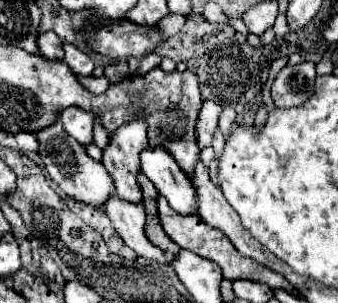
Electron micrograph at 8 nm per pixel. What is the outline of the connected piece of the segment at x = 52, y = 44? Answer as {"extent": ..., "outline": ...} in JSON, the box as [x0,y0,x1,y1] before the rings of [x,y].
{"extent":[37,31,63,59],"outline":[[[47,31],[47,33],[39,35],[37,43],[39,43],[39,51],[41,51],[43,57],[47,57],[47,59],[63,59],[63,43],[53,31]]]}

